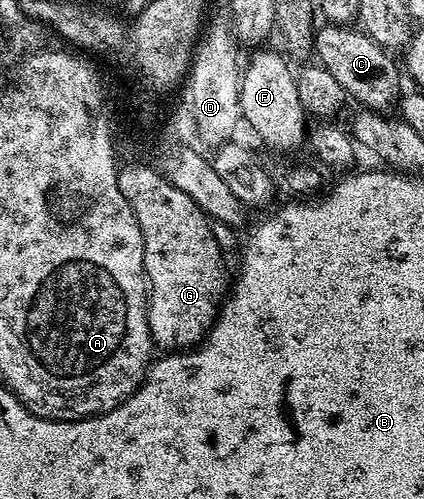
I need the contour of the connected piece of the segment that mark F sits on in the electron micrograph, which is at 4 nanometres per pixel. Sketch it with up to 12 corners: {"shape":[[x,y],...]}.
{"shape":[[256,50],[242,68],[243,123],[276,151],[306,140],[289,61]]}

